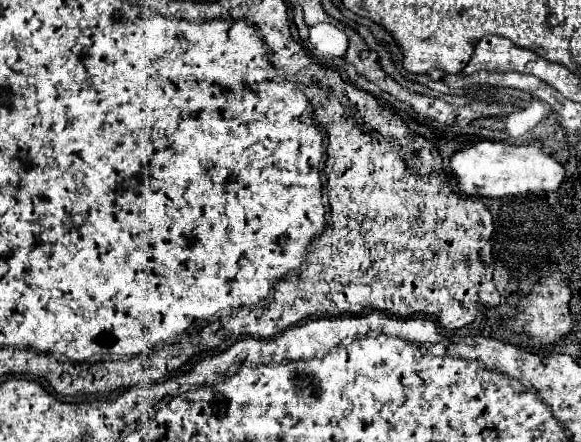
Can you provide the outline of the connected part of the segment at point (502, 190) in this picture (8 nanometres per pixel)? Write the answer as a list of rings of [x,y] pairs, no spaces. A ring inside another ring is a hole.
[[[481,141],[465,151],[451,155],[451,169],[459,183],[459,191],[469,197],[507,197],[521,193],[549,193],[563,183],[563,165],[543,149],[541,141],[525,145],[505,141]]]

